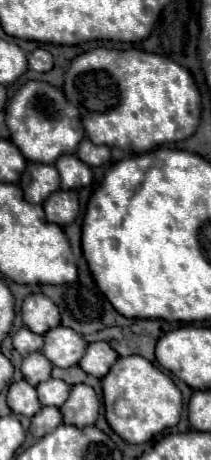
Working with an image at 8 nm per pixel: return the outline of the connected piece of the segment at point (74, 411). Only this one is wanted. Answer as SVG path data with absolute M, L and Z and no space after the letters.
M76 384L76 386L72 386L68 400L60 406L60 412L62 412L64 424L84 428L84 426L92 426L96 422L98 408L100 408L100 400L98 400L94 388L86 386L86 384Z

